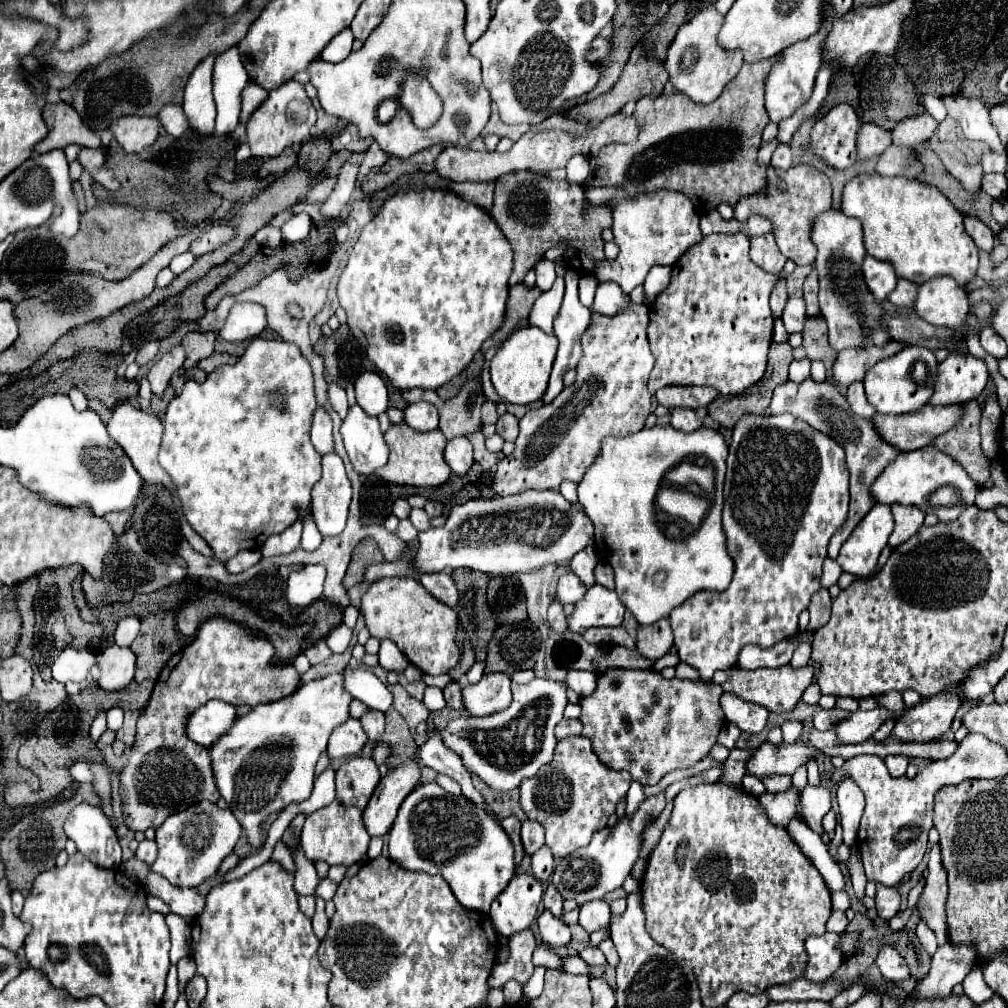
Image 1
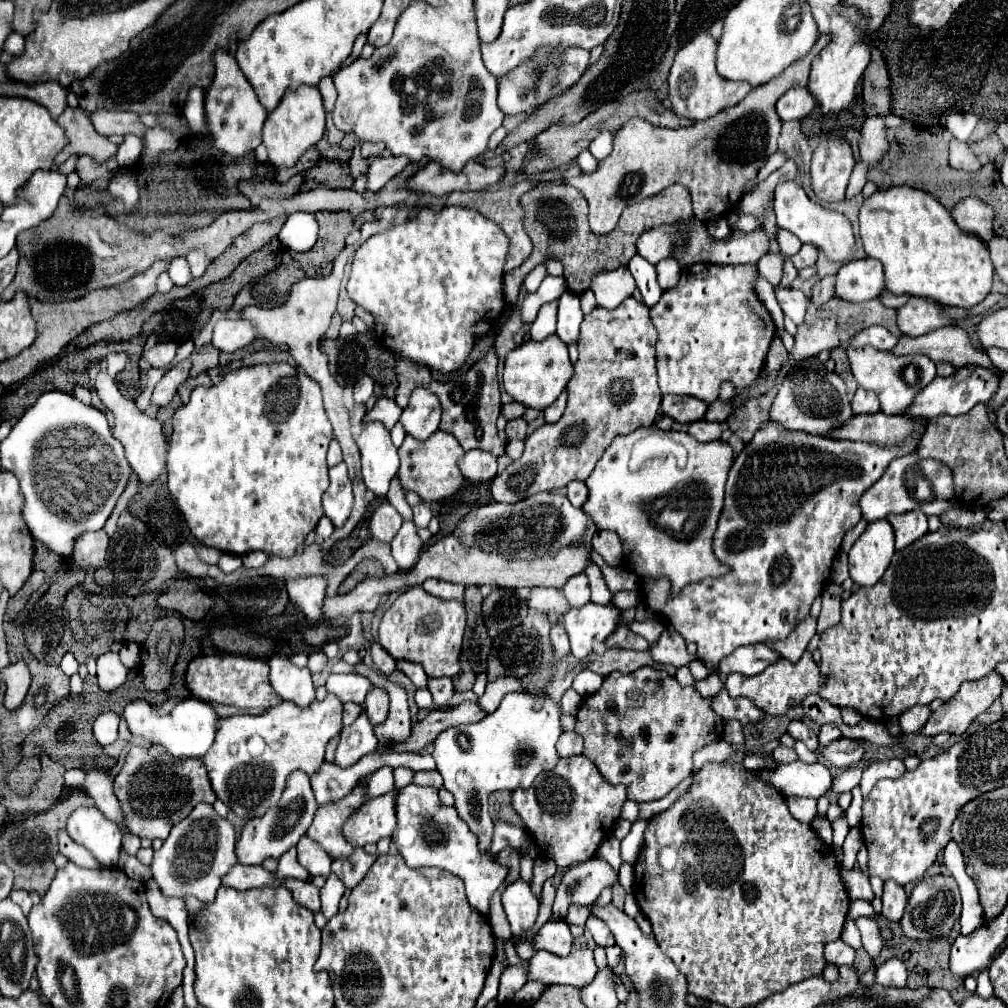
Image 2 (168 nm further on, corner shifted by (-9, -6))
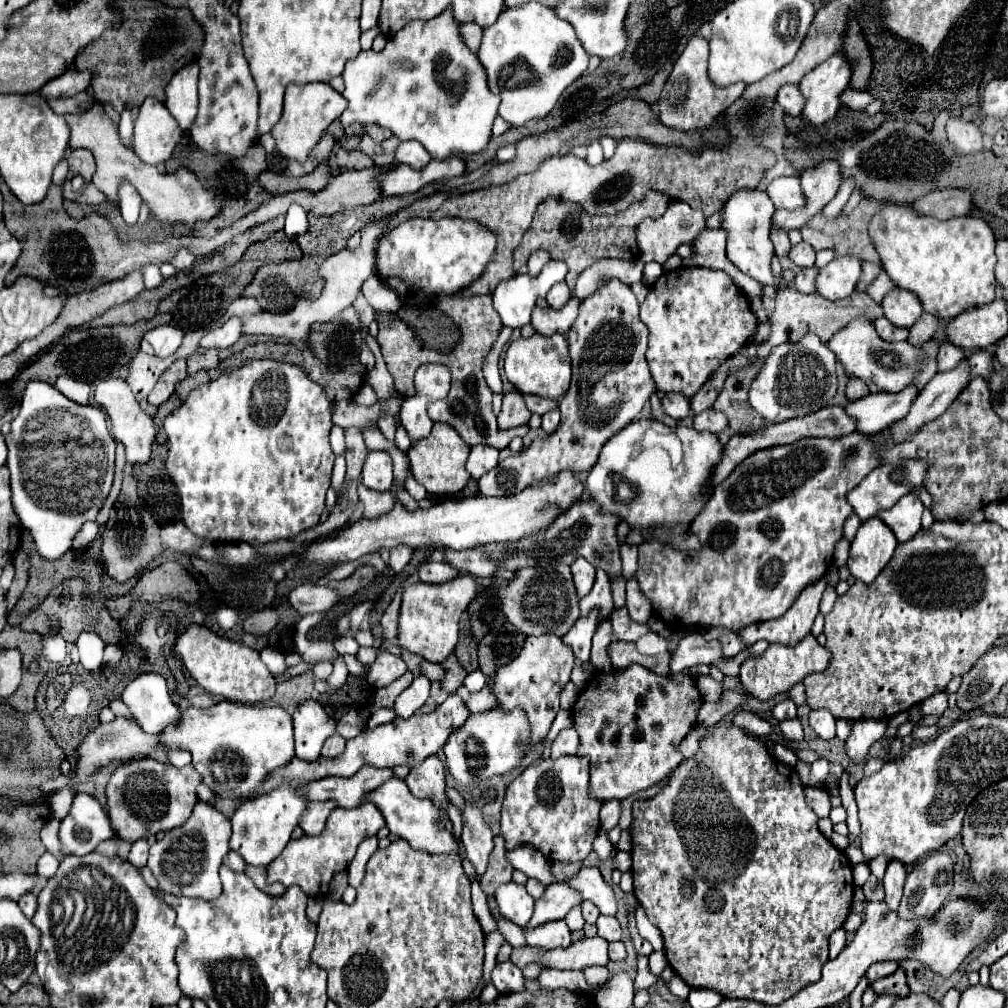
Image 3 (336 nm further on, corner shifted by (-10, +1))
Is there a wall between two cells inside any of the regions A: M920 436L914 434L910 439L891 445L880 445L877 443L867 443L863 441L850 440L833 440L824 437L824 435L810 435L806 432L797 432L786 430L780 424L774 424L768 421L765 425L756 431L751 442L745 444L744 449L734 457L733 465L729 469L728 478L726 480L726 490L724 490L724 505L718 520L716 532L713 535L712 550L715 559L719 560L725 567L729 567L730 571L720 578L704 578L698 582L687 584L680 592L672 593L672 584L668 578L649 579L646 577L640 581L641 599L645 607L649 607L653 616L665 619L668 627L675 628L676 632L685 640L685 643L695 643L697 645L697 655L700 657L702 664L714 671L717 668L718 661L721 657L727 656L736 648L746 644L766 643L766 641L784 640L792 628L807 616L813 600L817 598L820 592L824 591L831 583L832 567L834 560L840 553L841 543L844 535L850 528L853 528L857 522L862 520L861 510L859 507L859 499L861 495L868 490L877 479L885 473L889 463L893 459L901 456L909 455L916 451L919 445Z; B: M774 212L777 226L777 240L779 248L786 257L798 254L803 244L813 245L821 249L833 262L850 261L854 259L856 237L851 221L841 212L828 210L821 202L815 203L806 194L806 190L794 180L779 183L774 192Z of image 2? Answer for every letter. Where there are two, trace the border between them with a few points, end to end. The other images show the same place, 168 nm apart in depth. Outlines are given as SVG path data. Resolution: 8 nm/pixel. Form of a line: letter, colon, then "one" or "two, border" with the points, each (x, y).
A: one
B: two, border (779, 229), (783, 228), (790, 231), (802, 244)

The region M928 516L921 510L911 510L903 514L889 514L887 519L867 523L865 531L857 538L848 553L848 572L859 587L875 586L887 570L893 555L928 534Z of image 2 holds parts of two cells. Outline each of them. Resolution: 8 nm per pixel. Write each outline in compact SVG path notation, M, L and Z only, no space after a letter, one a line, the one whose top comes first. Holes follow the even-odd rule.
M921 510L887 516L887 522L893 527L896 551L908 547L912 542L916 542L928 534L927 517Z
M887 519L867 523L848 553L848 572L859 587L875 586L887 570L896 549Z

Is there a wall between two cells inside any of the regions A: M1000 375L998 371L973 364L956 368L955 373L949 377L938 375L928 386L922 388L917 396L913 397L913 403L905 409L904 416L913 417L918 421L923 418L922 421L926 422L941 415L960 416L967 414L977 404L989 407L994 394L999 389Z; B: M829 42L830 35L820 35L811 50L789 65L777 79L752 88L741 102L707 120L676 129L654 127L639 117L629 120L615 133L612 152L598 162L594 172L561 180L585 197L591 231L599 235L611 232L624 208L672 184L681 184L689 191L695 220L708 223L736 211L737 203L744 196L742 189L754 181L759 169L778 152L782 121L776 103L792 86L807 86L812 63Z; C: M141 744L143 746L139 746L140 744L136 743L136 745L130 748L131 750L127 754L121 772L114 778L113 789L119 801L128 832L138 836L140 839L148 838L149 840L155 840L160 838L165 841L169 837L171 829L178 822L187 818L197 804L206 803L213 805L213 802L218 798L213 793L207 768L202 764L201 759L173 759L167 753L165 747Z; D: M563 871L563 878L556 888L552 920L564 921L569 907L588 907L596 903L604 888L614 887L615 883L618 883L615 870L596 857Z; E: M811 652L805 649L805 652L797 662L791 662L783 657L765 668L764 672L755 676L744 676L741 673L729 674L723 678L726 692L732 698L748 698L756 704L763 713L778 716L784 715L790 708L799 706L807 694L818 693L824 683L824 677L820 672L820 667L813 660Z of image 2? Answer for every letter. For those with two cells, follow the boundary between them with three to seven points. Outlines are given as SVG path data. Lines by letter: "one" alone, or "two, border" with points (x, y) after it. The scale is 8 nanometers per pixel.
A: one
B: one
C: one
D: one
E: one

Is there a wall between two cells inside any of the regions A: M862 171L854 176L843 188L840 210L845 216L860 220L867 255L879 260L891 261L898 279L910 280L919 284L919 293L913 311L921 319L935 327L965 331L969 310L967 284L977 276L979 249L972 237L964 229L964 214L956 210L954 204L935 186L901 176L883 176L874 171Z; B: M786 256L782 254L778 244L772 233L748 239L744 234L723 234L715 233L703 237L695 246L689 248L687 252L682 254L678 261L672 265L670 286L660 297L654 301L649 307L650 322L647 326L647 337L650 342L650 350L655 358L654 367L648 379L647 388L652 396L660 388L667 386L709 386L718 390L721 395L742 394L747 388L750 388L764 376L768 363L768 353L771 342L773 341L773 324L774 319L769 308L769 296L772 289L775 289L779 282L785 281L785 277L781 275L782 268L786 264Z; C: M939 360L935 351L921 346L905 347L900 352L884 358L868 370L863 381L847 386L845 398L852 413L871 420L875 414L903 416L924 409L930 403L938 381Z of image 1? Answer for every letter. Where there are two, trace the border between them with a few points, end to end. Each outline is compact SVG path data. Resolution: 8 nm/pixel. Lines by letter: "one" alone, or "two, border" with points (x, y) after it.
A: two, border (919, 284), (928, 278), (947, 274), (964, 287)
B: two, border (750, 239), (749, 257), (766, 271), (780, 273)
C: two, border (863, 381), (866, 399), (876, 413)

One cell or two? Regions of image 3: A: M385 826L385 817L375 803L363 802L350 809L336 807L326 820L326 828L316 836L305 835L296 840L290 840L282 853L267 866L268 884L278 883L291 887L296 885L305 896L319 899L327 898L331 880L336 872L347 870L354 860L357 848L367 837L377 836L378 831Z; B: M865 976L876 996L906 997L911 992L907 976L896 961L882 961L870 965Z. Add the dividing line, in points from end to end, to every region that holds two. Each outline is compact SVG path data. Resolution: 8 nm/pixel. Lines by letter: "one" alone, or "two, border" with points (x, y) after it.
A: one
B: two, border (899, 966), (891, 974), (870, 982)

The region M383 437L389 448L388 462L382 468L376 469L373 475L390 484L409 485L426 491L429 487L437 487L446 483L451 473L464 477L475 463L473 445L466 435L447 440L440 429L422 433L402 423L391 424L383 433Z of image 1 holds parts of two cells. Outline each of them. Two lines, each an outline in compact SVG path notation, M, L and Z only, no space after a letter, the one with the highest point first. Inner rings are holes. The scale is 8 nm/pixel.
M406 423L391 424L383 437L389 448L388 462L382 468L376 469L373 475L390 484L419 487L422 491L440 486L449 480L451 469L443 457L448 440L440 429L422 433L412 430Z
M466 435L456 436L456 438L448 440L443 457L448 467L450 467L451 473L464 477L472 464L475 463L472 442L466 438Z

